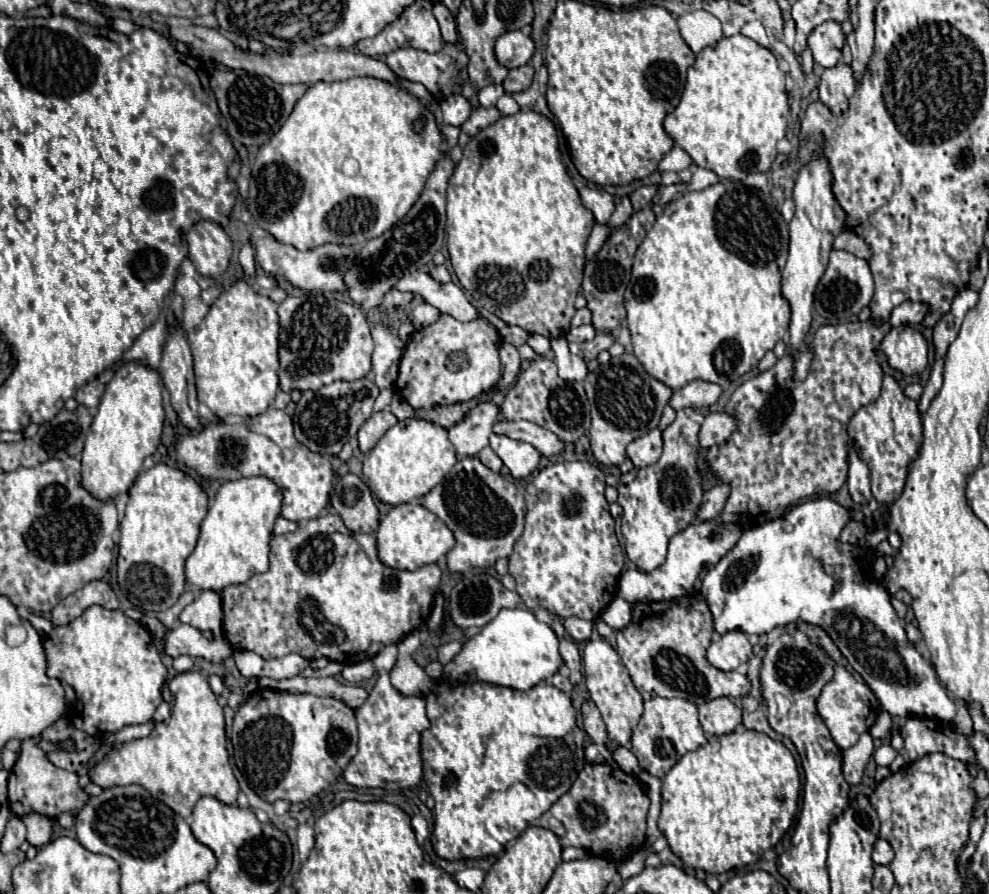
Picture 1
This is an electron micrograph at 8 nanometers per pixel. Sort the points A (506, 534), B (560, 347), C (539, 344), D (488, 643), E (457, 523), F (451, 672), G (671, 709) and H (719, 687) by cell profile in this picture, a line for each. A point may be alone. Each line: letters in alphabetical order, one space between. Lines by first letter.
A E
B
C
D F
G
H

